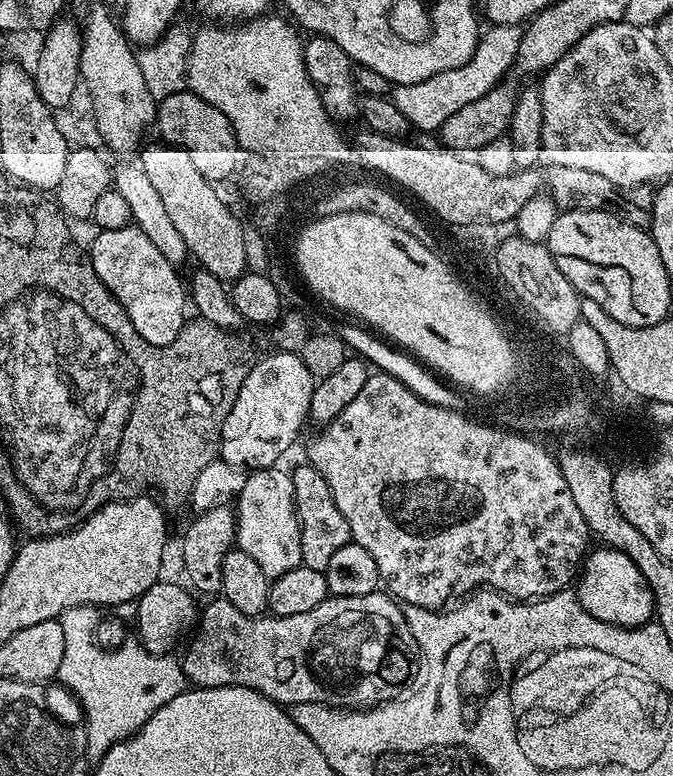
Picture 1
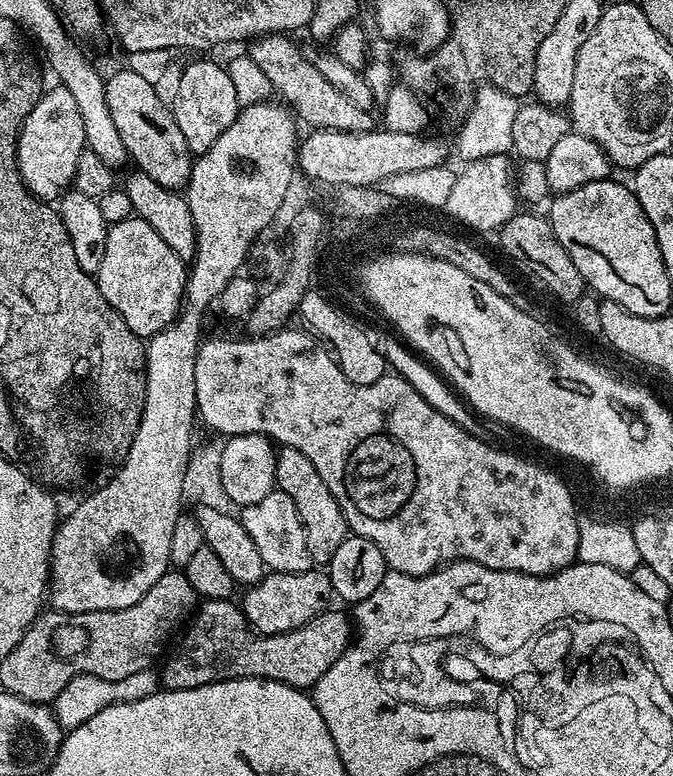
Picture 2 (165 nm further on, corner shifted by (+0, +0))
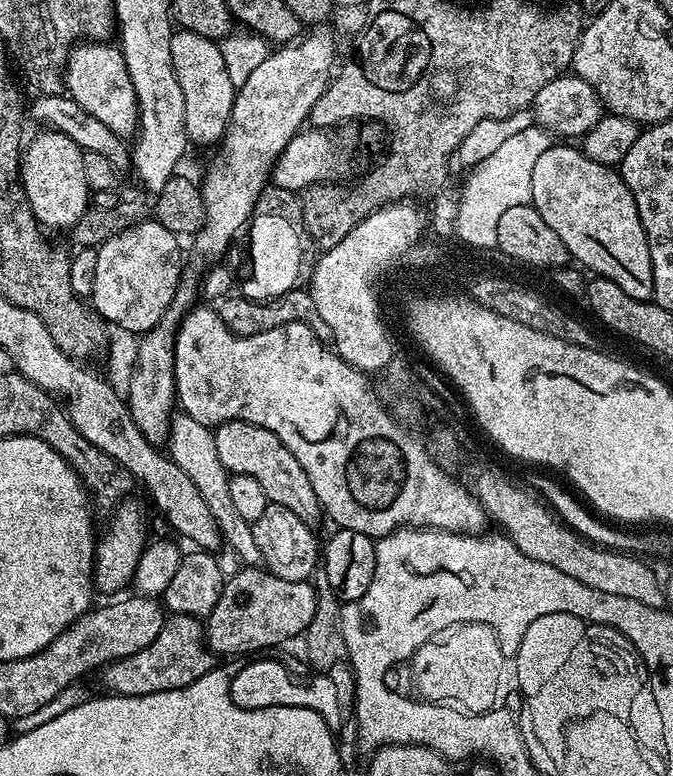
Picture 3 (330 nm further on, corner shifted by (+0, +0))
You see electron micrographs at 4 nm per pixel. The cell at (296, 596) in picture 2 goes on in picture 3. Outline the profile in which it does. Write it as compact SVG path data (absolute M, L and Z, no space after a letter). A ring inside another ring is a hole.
M244 566L244 567L241 567L239 570L241 572L236 572L233 574L233 576L231 573L231 575L229 575L227 577L227 579L225 579L224 589L222 590L222 594L218 598L218 603L214 606L214 610L212 611L212 613L210 613L206 617L206 639L208 641L208 649L211 650L211 652L213 652L217 657L224 656L224 657L220 657L220 658L244 658L244 657L247 657L249 654L260 654L260 653L263 653L265 650L272 650L272 649L268 649L268 648L276 648L279 646L279 644L284 644L287 642L287 640L294 639L295 636L296 636L296 639L303 637L304 632L310 626L310 618L314 618L314 606L316 605L315 587L313 587L313 585L311 583L309 583L308 580L299 580L298 582L286 582L286 578L278 578L274 573L265 570L263 567L260 567L260 566Z

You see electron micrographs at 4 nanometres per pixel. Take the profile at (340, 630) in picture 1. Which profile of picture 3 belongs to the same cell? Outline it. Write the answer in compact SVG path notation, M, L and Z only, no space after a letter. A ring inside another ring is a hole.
M178 614L169 615L164 621L162 630L158 630L158 638L146 646L146 650L138 650L138 654L130 654L112 664L104 665L102 675L109 693L118 696L145 696L166 690L178 690L182 686L190 686L198 682L214 666L214 653L208 649L205 629L201 621L194 616Z

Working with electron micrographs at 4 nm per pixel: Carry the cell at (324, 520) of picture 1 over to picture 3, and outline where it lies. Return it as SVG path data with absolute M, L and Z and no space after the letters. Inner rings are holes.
M231 420L225 424L219 424L212 433L214 446L218 450L218 458L222 458L222 466L232 476L248 475L262 486L269 504L286 506L302 522L309 526L316 526L319 520L322 520L322 509L318 502L318 494L314 494L314 486L310 486L310 478L306 478L306 470L282 446L278 434L270 434L262 426L254 426L250 422L241 420Z

